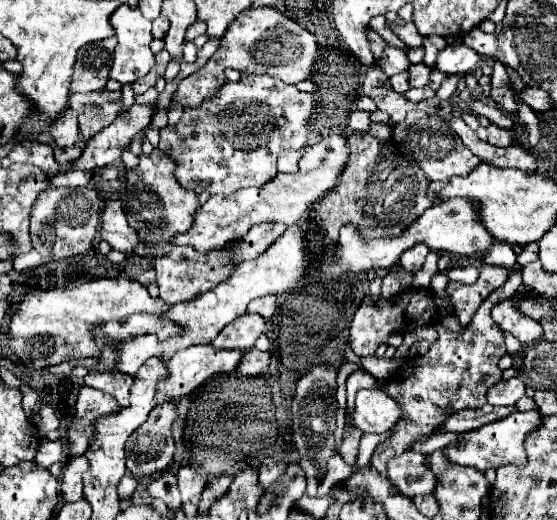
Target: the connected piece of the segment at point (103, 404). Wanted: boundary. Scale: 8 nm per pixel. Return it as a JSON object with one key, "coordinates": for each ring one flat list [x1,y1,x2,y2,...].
{"coordinates":[[84,385,76,399,74,419,66,429,68,455,70,457,82,455,88,449,92,431,96,431,96,425,94,425,96,419,104,415,116,415,116,411,120,411,120,407,116,399,112,399,112,395]]}

